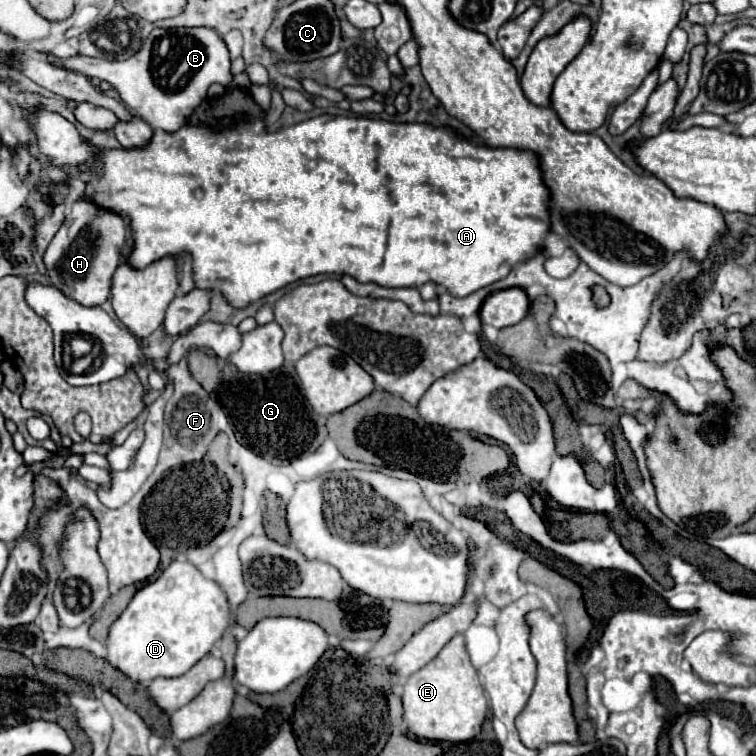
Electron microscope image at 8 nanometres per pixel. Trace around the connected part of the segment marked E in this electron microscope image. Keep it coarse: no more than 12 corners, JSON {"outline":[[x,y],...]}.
{"outline":[[454,636],[410,676],[402,702],[414,738],[466,742],[488,700]]}

